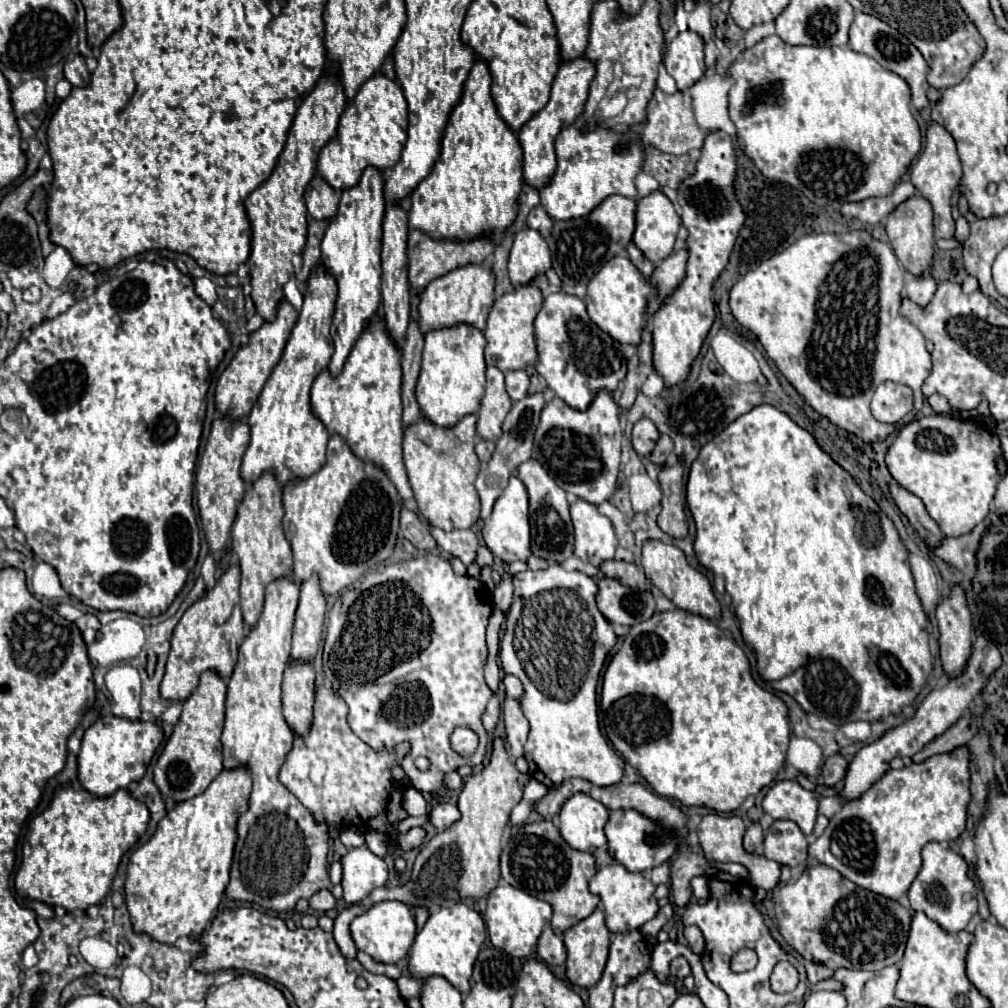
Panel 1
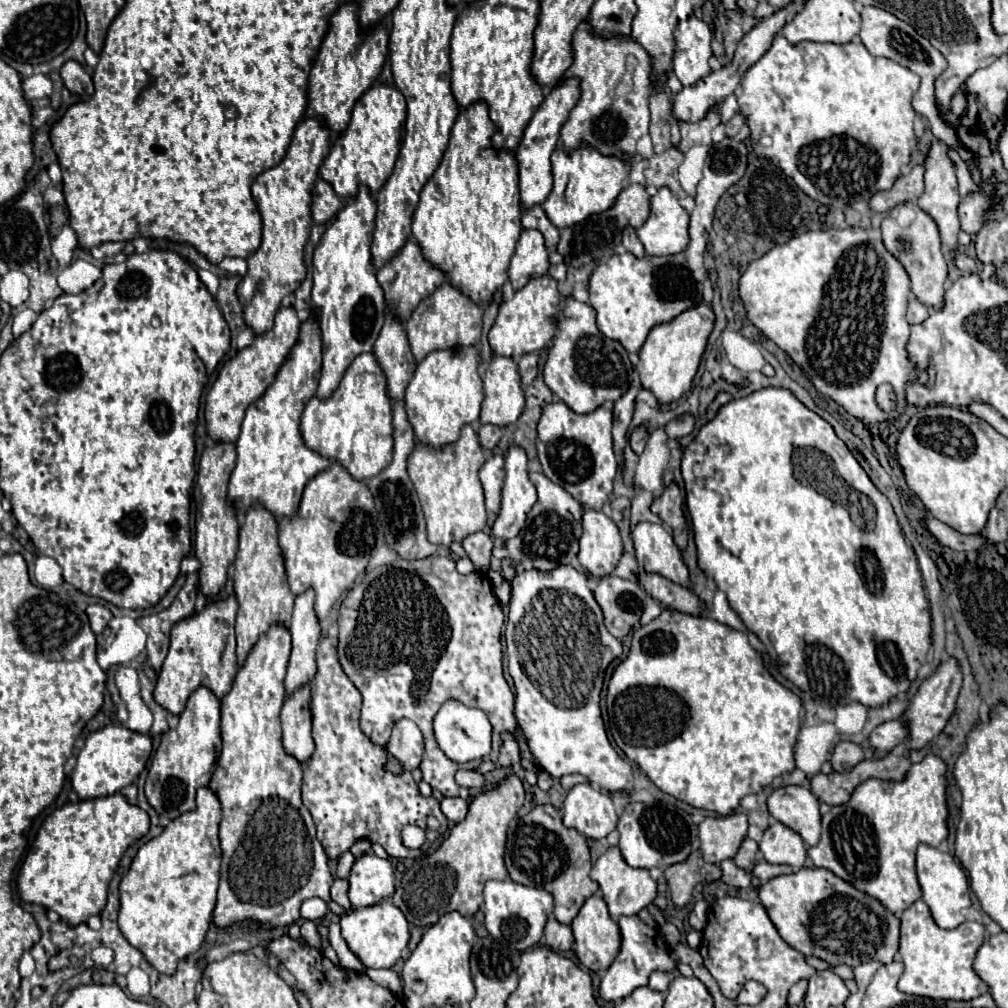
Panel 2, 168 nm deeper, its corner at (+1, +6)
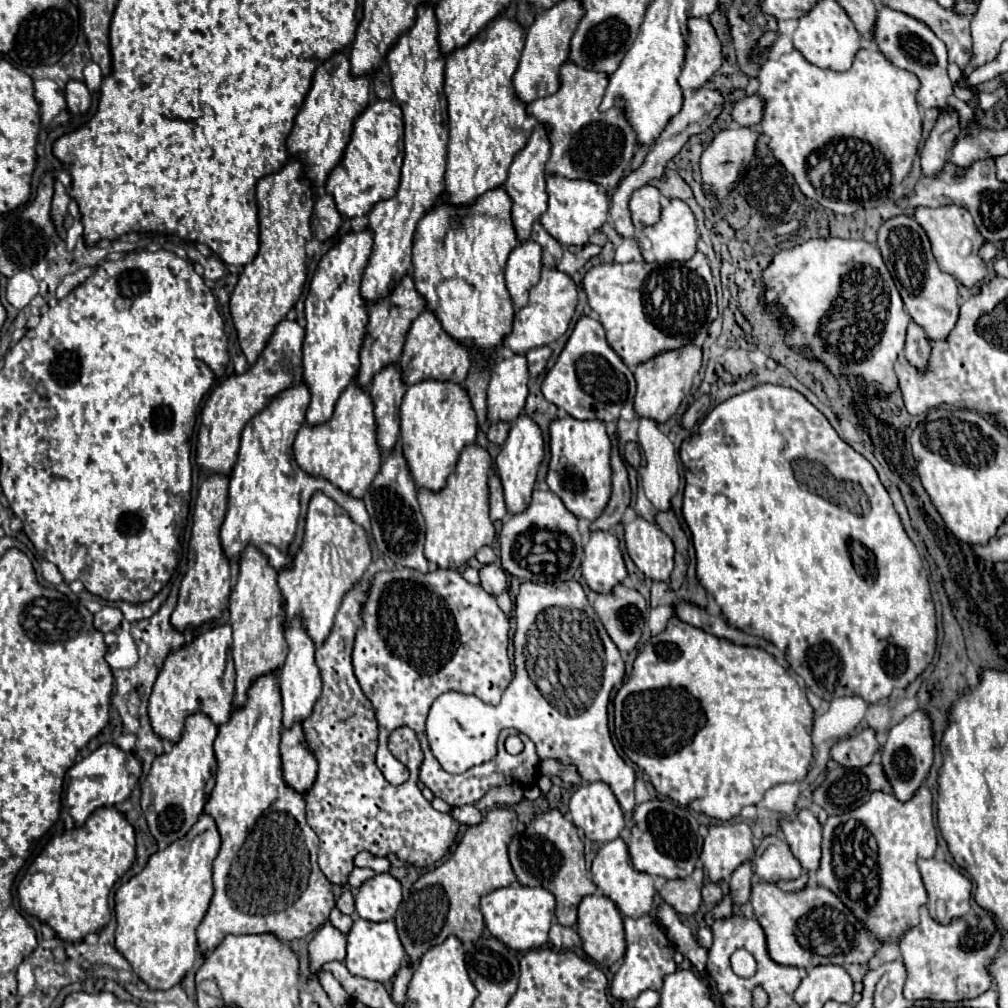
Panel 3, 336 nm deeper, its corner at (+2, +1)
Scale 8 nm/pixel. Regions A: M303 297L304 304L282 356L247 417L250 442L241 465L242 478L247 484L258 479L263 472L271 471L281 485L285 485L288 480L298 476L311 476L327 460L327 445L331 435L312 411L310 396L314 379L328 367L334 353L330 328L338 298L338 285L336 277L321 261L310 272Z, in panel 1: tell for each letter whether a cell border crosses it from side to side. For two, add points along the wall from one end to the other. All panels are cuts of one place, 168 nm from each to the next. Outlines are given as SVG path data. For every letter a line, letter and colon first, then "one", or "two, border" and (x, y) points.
A: one

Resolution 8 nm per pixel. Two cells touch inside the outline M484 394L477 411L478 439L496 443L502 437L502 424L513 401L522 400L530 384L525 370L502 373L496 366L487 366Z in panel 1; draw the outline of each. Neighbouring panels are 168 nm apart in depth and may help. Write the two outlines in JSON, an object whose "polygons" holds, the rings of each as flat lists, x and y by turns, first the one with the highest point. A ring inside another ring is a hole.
{"polygons":[[[487,366,484,394,477,411,478,439,496,443,502,437,502,424,512,409,512,399,506,393,505,373,496,366]],[[525,370,505,372,506,393,512,401,522,400,528,393,529,384,530,379]]]}

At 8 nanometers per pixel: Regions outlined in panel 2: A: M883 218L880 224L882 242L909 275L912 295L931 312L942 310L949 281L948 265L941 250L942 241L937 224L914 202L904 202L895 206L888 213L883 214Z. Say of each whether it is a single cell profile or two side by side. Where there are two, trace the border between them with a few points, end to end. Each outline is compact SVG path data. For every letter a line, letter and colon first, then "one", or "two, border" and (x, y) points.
A: one

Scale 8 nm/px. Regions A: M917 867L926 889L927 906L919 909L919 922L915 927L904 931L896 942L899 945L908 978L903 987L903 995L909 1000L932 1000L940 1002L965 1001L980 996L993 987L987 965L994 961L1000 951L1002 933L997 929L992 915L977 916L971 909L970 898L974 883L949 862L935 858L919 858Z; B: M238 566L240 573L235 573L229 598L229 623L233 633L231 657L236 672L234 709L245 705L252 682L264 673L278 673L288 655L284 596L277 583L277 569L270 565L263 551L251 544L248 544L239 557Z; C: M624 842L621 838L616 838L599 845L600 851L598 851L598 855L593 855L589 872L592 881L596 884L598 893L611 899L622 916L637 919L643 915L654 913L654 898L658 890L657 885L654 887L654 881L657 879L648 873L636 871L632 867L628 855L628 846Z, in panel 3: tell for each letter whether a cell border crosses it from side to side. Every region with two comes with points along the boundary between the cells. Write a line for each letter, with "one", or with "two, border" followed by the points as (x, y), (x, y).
A: two, border (927, 906), (928, 913), (941, 924), (947, 924), (957, 916), (962, 916), (971, 911)
B: one
C: one

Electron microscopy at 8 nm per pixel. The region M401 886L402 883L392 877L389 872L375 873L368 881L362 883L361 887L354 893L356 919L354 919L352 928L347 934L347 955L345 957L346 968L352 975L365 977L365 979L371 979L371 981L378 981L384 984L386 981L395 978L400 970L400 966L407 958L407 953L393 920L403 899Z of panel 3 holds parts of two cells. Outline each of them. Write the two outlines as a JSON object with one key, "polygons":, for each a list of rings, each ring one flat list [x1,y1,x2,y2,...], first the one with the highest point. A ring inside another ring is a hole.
{"polygons":[[[389,872,375,873,354,893,356,917,373,922,393,920,403,899,401,886]],[[356,917,347,934,347,955,345,965,352,975,365,977,382,984,393,980,400,970,407,953,400,940,394,920,367,921]]]}

